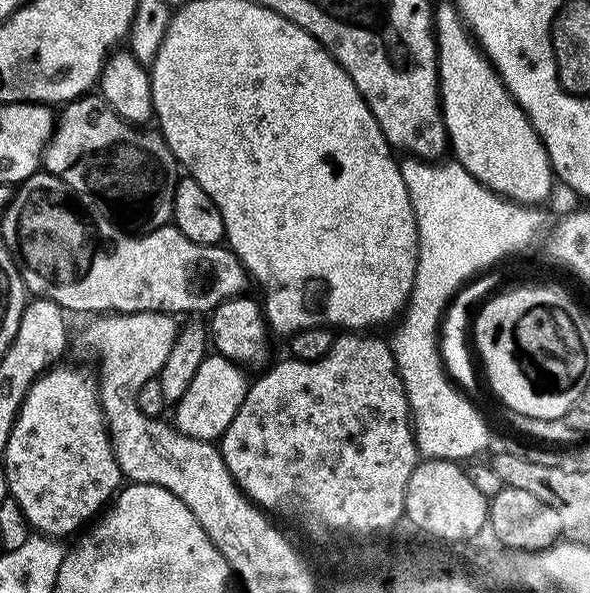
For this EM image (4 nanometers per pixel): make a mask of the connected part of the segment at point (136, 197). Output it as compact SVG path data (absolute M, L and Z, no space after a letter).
M86 93L79 99L70 99L60 108L53 135L45 144L43 167L49 174L64 181L82 203L110 219L123 231L144 235L146 231L159 229L172 220L179 164L167 141L160 130L146 129L120 119L100 94Z

